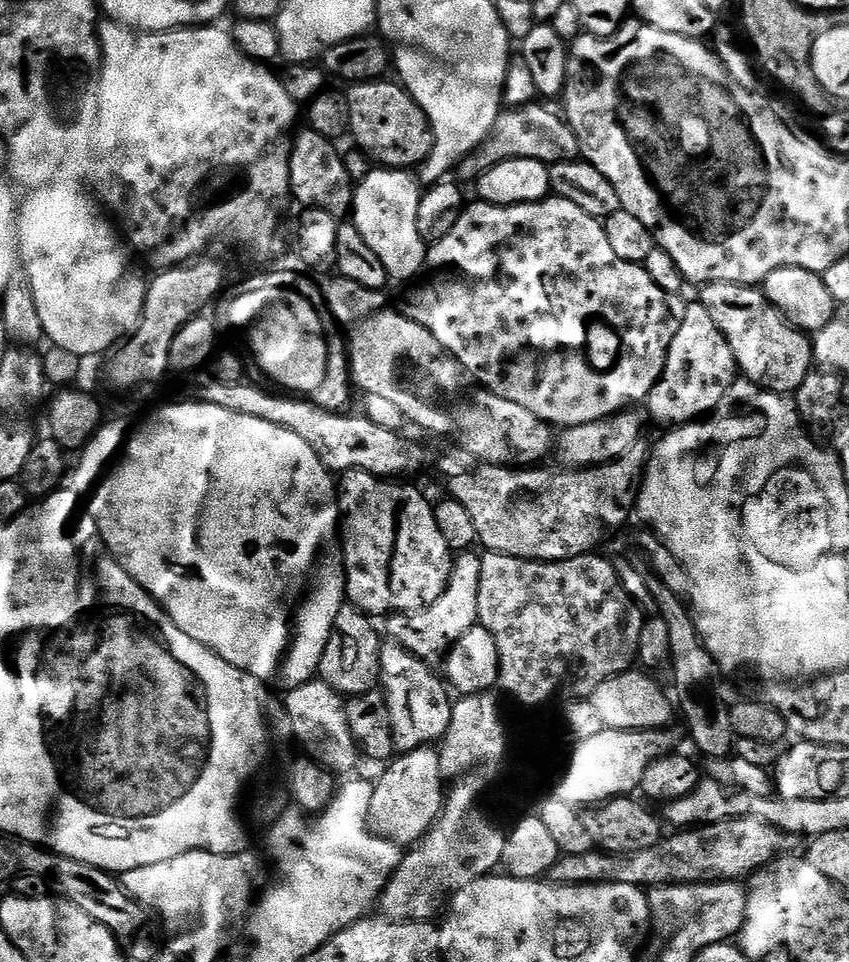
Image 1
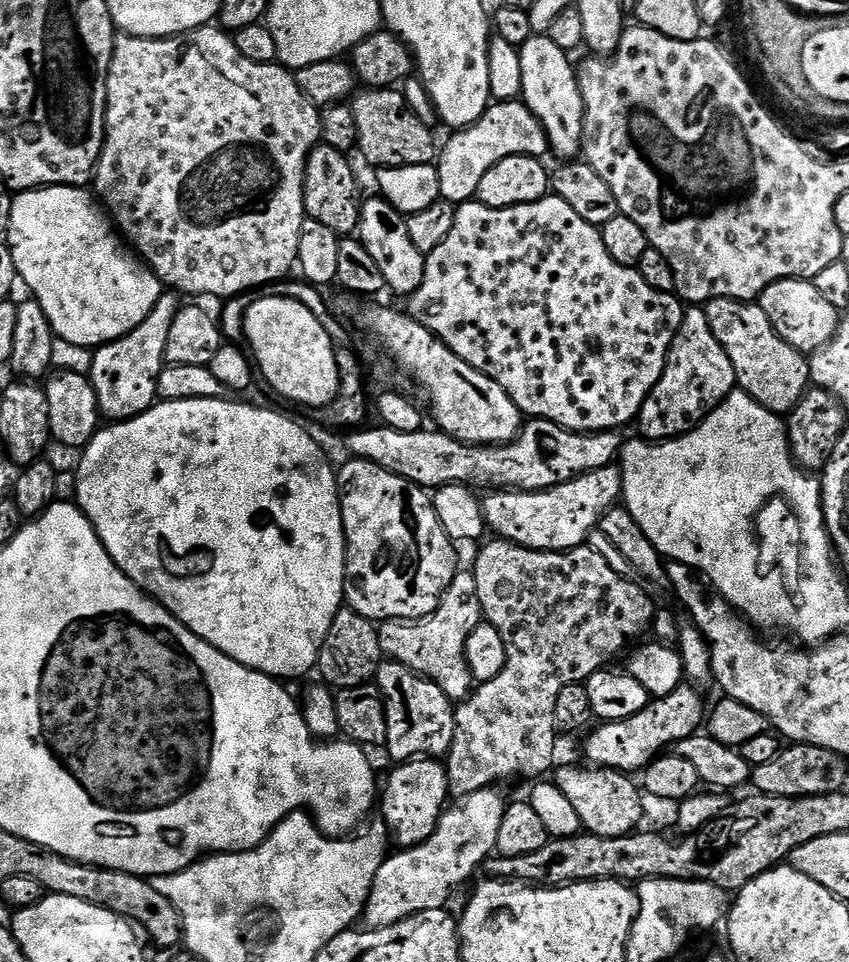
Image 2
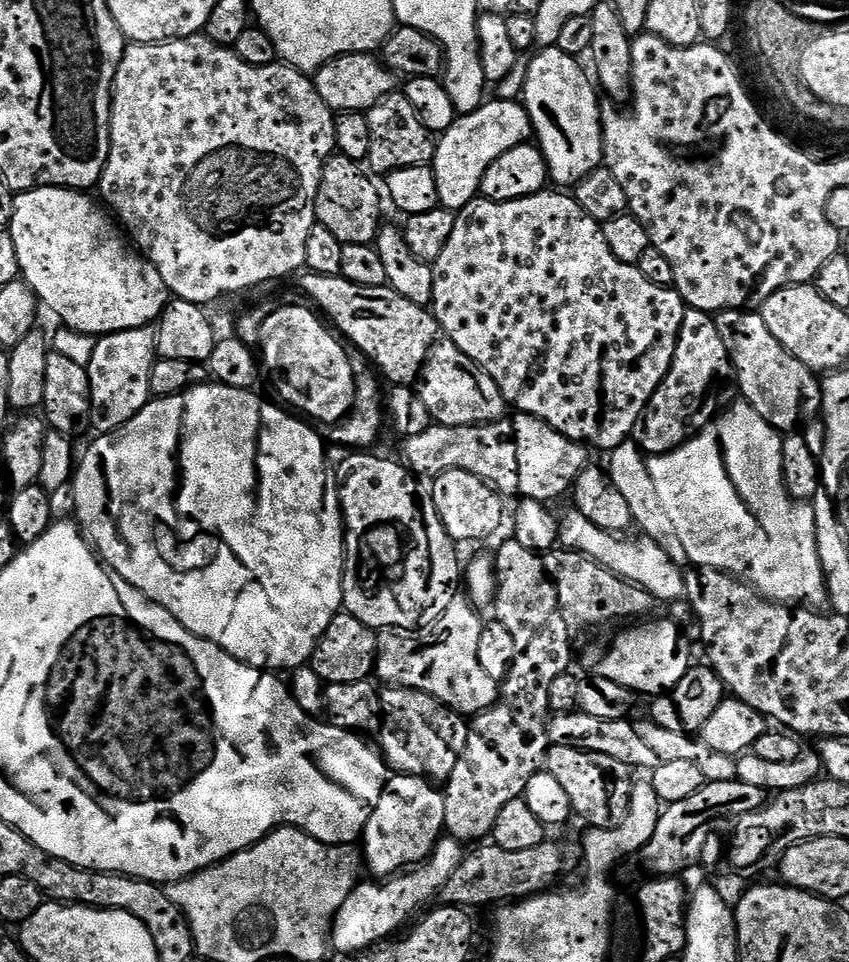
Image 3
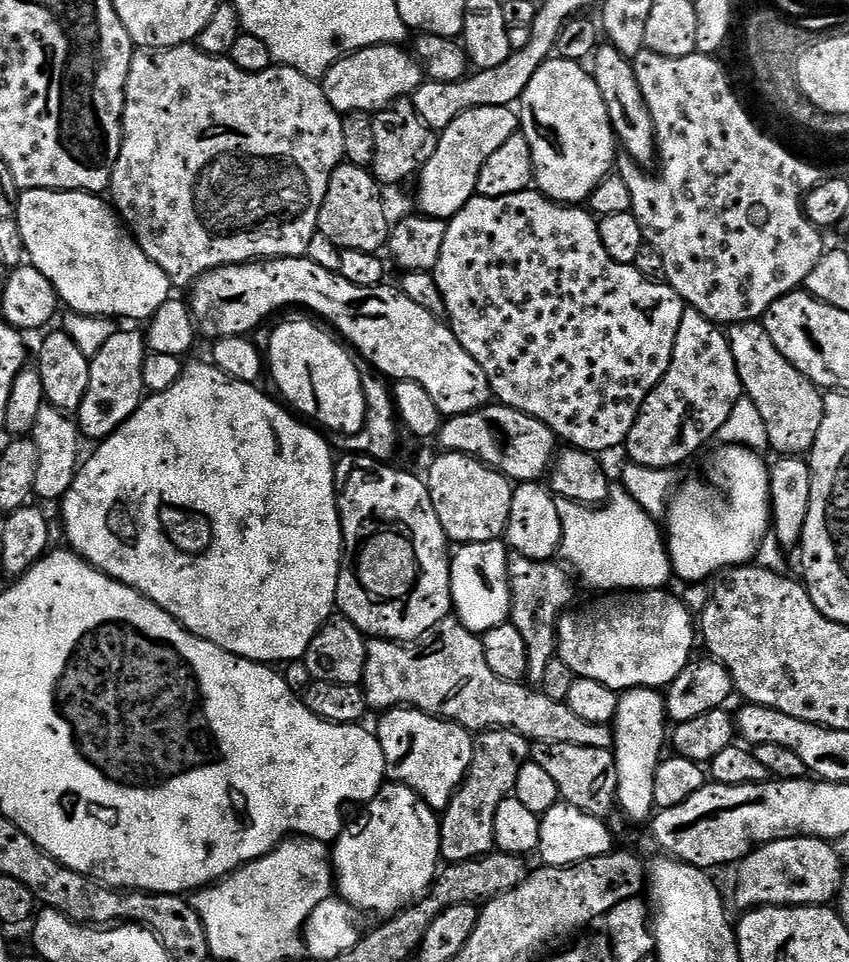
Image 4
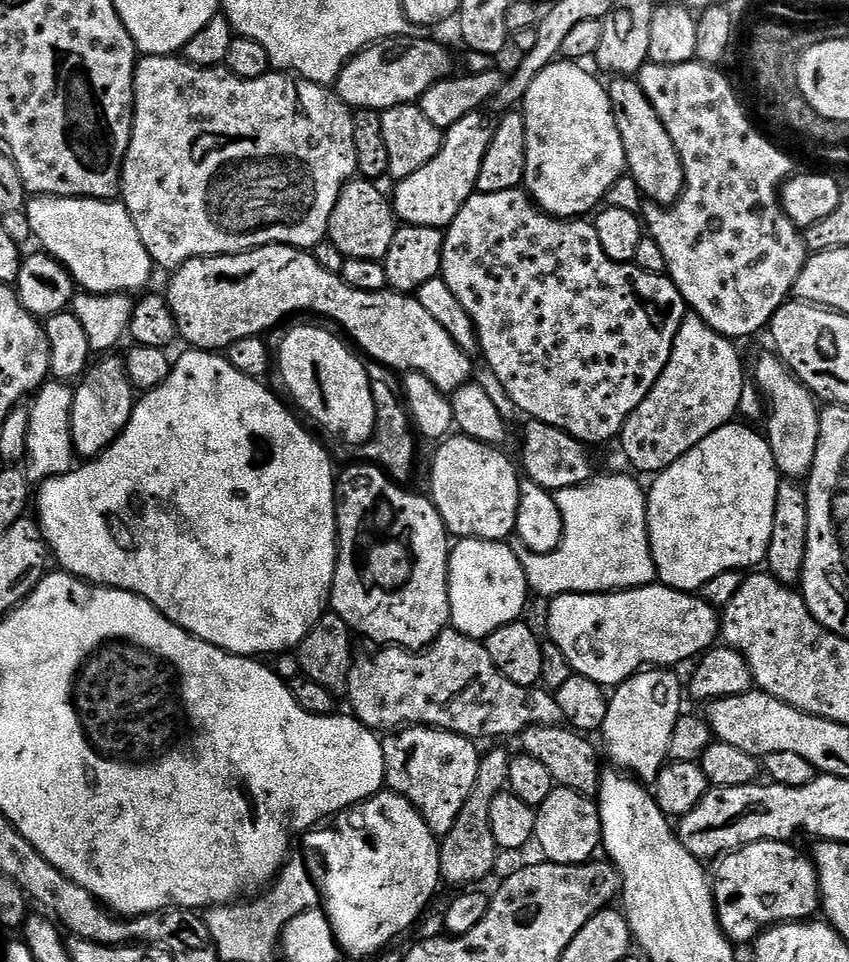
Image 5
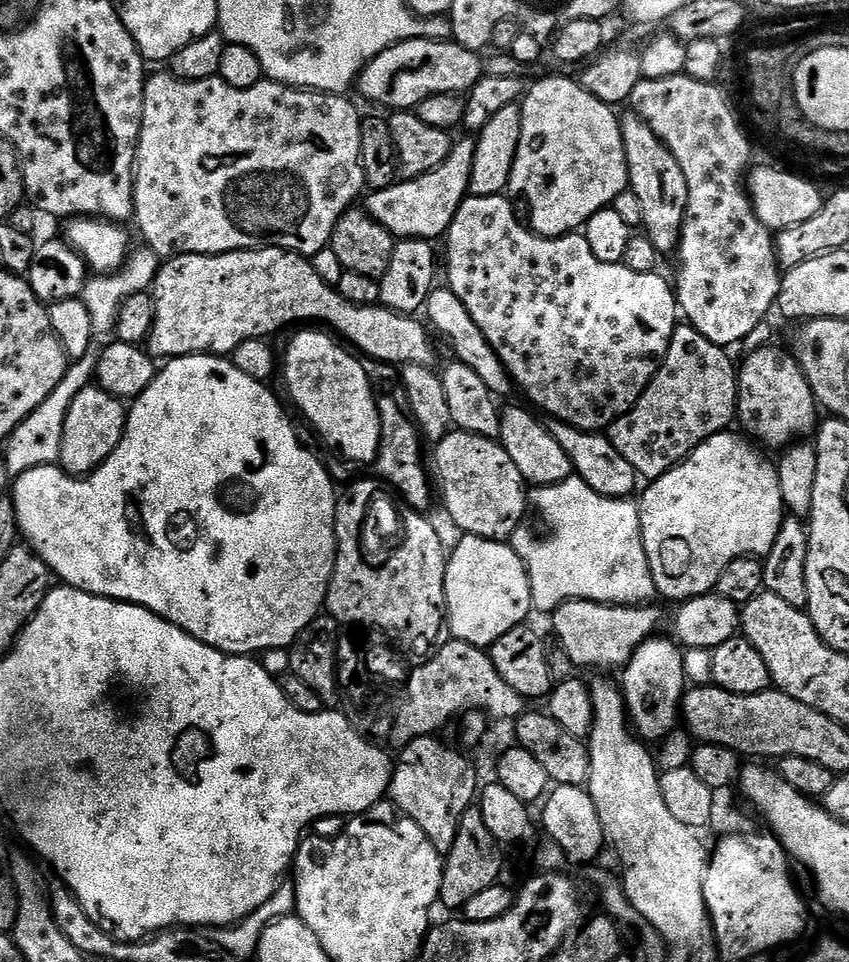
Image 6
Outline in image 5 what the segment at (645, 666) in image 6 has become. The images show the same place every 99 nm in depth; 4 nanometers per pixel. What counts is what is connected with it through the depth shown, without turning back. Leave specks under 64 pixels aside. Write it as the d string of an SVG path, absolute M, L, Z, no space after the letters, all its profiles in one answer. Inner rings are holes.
M641 670L635 676L625 680L623 684L615 685L611 693L606 722L602 729L602 737L608 743L608 752L617 769L631 774L641 782L655 781L656 776L669 763L670 737L674 735L674 726L682 715L680 708L680 692L682 696L682 680L675 676L672 670Z

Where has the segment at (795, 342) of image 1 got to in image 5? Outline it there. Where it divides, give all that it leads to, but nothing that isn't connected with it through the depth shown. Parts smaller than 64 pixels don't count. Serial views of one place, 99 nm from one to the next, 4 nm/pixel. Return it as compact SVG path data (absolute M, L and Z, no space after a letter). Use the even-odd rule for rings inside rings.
M775 354L758 357L756 365L753 368L751 365L750 376L751 379L752 376L756 379L755 387L766 405L766 435L770 442L770 450L774 450L774 462L781 477L803 481L814 466L814 454L818 454L821 409L816 397Z

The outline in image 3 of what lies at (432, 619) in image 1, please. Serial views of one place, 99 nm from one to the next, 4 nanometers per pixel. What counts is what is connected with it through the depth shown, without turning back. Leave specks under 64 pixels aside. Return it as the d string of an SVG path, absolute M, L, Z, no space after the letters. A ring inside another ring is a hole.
M458 594L454 598L450 598L450 606L446 606L446 610L442 610L442 614L437 620L413 629L379 629L376 632L375 679L384 686L409 688L418 690L422 694L430 694L430 698L438 698L438 702L459 712L465 718L485 712L499 700L501 685L494 678L490 678L490 674L486 674L486 670L482 670L482 662L478 662L478 638L482 638L486 620L476 612L479 611L477 605L472 603L472 599L466 594Z

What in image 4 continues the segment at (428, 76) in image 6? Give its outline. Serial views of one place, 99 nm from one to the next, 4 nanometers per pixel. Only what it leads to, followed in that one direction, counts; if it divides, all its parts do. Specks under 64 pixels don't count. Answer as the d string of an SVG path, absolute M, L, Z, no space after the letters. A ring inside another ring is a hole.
M375 44L349 52L322 78L322 87L330 106L341 114L346 112L377 113L395 100L411 97L426 79L420 61L400 44Z

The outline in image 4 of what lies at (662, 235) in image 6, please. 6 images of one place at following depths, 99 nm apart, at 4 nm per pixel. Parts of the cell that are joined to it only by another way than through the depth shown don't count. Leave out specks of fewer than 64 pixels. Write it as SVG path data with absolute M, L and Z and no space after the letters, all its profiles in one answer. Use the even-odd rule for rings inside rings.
M604 42L597 47L590 57L590 71L594 82L598 86L598 94L602 94L602 102L606 102L606 114L612 123L612 131L615 132L617 141L628 151L628 156L636 164L648 164L657 159L658 149L656 146L656 127L654 118L646 106L646 98L642 94L642 86L638 86L638 78L634 74L634 66L629 57L622 54L622 50L615 45Z

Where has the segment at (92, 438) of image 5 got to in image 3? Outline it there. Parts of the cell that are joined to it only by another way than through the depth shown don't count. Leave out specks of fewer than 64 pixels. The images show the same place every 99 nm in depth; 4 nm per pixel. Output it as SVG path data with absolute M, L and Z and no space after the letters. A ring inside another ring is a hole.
M155 327L131 328L101 336L88 363L90 378L90 424L100 434L111 434L125 427L150 403L150 374L156 365Z

